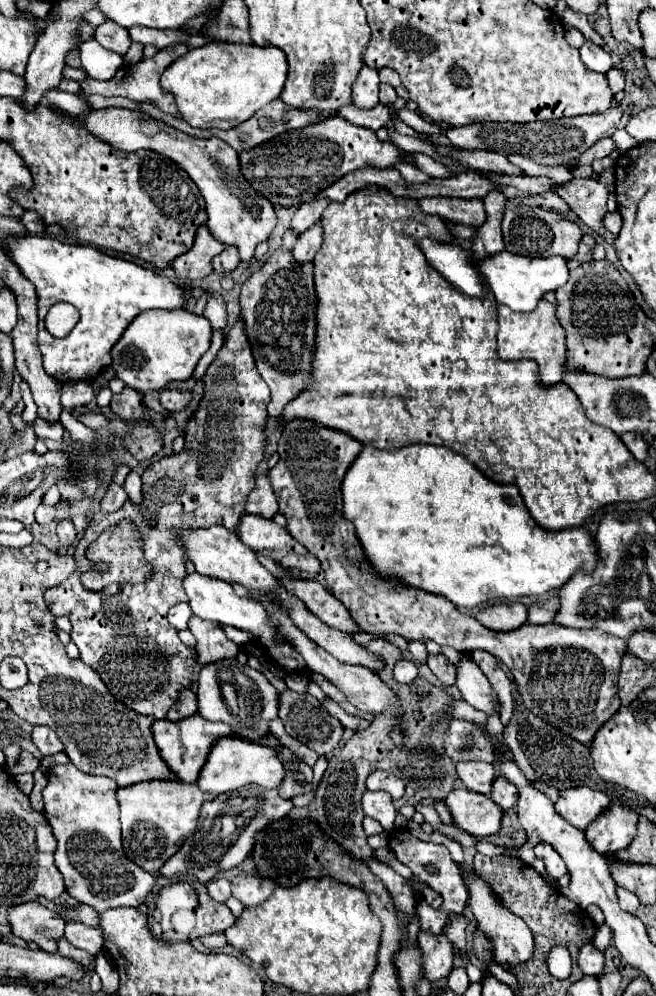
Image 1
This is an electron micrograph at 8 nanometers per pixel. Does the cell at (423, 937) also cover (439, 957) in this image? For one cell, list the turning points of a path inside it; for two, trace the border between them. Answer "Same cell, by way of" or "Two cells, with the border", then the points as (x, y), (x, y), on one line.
Same cell, by way of (435, 956)

